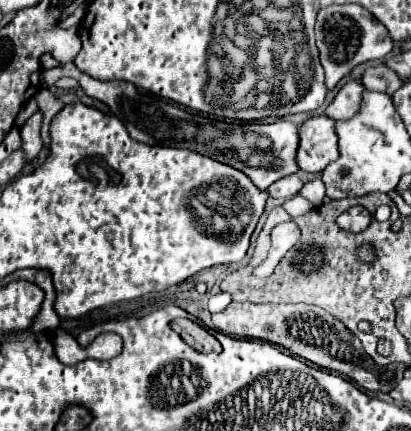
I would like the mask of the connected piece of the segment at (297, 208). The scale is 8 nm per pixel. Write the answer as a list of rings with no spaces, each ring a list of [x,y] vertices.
[[[297,195],[297,197],[293,197],[293,199],[283,201],[283,209],[285,209],[291,217],[299,217],[299,215],[311,211],[313,205],[311,205],[307,199],[303,199],[301,195]]]

